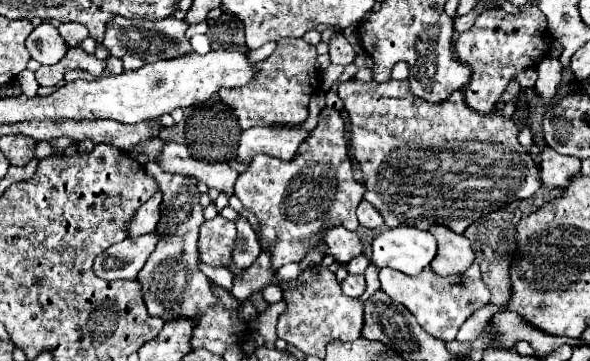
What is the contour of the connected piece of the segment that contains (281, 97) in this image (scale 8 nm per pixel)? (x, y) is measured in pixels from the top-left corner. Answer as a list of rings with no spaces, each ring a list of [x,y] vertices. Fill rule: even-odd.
[[[281,39],[275,51],[255,65],[255,77],[241,89],[219,91],[219,101],[233,111],[243,131],[253,125],[301,125],[307,119],[309,99],[317,93],[319,73],[315,69],[315,59],[315,47],[303,39]]]

